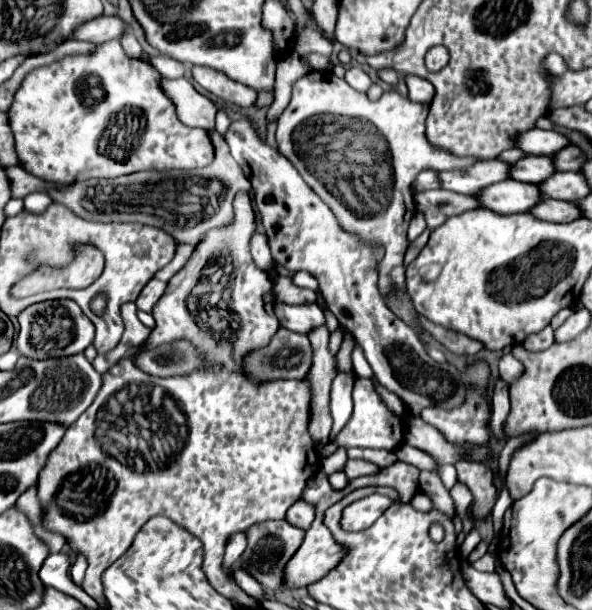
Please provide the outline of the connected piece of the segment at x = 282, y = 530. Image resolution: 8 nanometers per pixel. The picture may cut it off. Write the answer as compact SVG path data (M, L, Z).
M277 520L277 522L263 522L261 526L251 526L247 530L247 536L249 536L247 550L239 558L241 568L247 570L265 588L285 590L285 566L303 544L305 532L301 528L291 526L287 520Z

